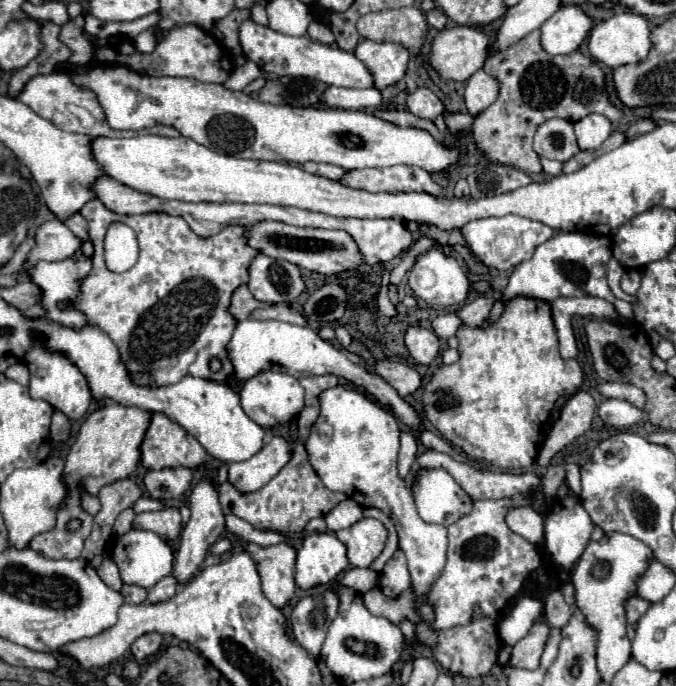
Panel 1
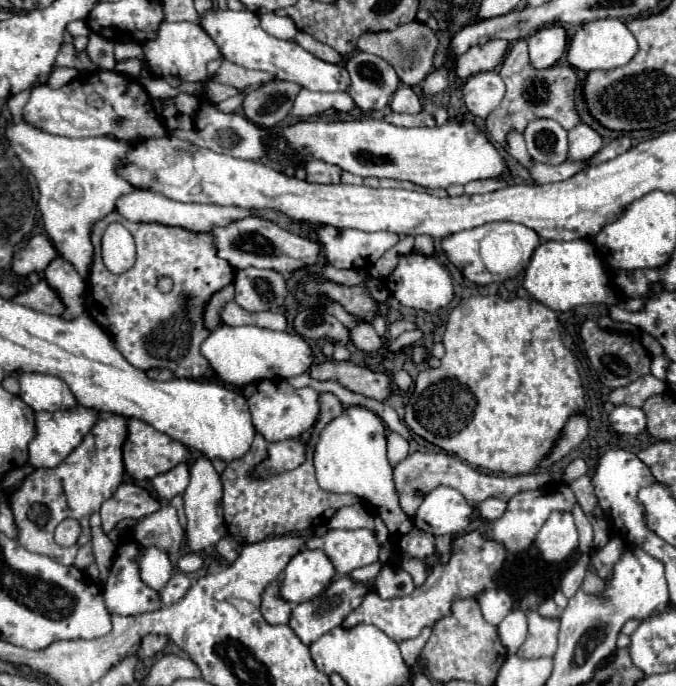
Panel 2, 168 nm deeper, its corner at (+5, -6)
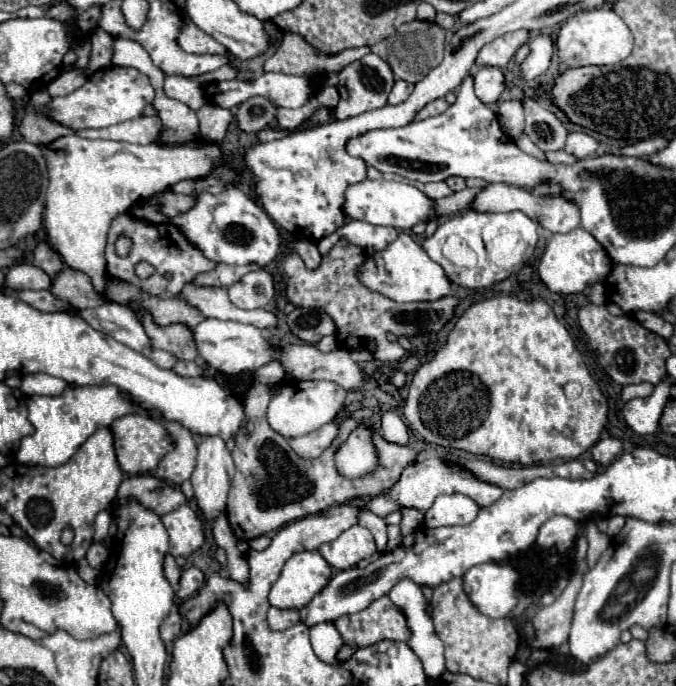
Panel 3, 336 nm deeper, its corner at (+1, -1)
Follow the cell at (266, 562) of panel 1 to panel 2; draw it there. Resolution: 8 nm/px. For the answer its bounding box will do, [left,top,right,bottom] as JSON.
[261,580,291,624]

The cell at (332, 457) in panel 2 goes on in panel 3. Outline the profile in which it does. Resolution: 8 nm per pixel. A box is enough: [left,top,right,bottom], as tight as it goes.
[335,423,377,477]

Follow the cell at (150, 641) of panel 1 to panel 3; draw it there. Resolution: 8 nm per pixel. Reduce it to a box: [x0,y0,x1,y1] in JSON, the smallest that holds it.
[161,607,183,643]

